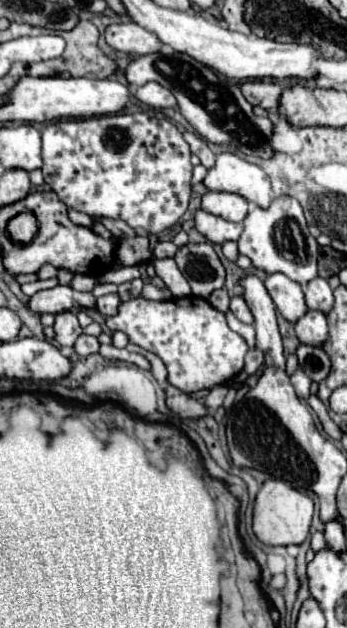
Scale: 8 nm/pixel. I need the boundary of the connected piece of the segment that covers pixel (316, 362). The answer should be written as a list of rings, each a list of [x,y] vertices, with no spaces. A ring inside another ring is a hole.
[[[300,344],[296,350],[296,356],[300,360],[300,368],[308,374],[310,380],[324,380],[328,376],[330,358],[322,348]]]

